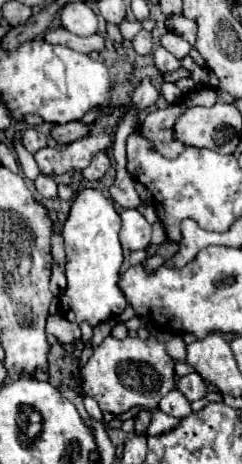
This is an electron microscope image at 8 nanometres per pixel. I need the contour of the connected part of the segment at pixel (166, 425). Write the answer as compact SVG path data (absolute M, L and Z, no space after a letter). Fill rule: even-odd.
M154 410L154 412L152 412L152 422L150 422L146 434L148 434L148 436L156 436L156 434L170 432L172 428L178 426L178 422L180 422L178 418L170 416L170 414L164 414L162 410Z

